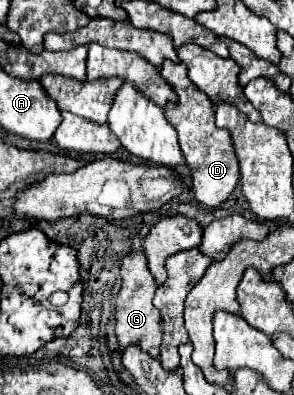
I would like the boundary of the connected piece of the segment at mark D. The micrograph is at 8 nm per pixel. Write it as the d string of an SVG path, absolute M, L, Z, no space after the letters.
M164 61L160 67L160 73L174 87L178 95L178 101L170 103L164 111L168 121L178 129L178 141L180 141L182 153L186 157L186 163L192 169L194 197L198 199L198 203L206 207L218 207L230 197L230 193L234 191L240 179L238 159L234 157L234 145L230 141L230 133L216 127L214 105L198 87L194 87L192 81L188 81L186 65Z

